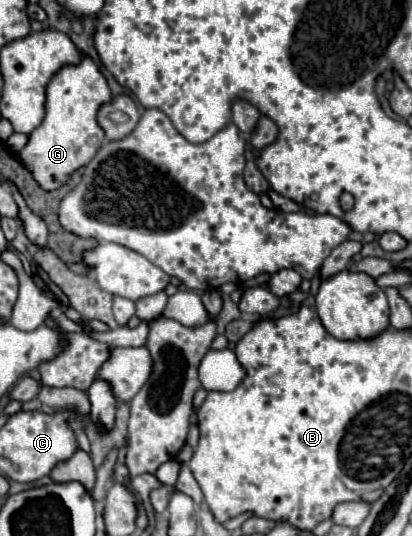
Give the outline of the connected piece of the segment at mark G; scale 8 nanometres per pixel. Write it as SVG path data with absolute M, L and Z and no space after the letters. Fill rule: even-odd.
M83 58L77 66L65 66L51 78L47 86L45 118L41 126L29 134L27 146L19 152L23 166L45 192L53 192L67 184L71 174L81 166L87 166L87 162L99 152L105 134L97 122L97 112L109 100L111 92L107 80L91 58Z

